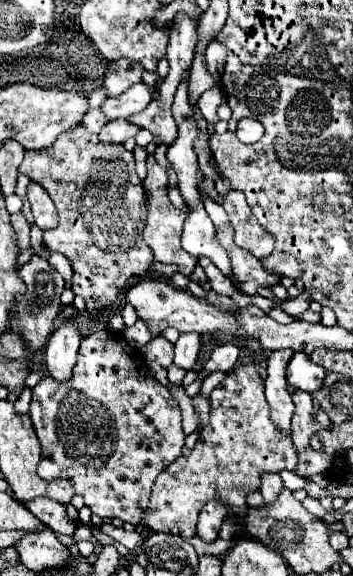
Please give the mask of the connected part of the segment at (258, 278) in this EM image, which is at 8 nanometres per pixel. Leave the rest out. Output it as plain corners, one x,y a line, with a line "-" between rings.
231,226
223,232
217,232
217,240
223,244
223,248
229,252
231,256
231,266
233,266
233,274
239,282
239,286
243,288
243,292
247,294
257,294
259,288
271,288
275,284
281,282
281,276
273,274
273,272
267,272
261,264
259,258
251,256
251,252
239,248
235,242
233,242
233,236
231,236

